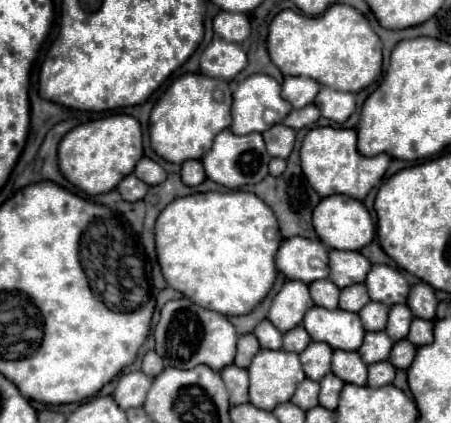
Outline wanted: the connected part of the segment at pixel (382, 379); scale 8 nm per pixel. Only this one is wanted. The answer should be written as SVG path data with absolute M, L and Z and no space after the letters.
M379 361L377 365L369 365L369 387L381 387L389 385L395 379L395 369L389 365L389 361Z

